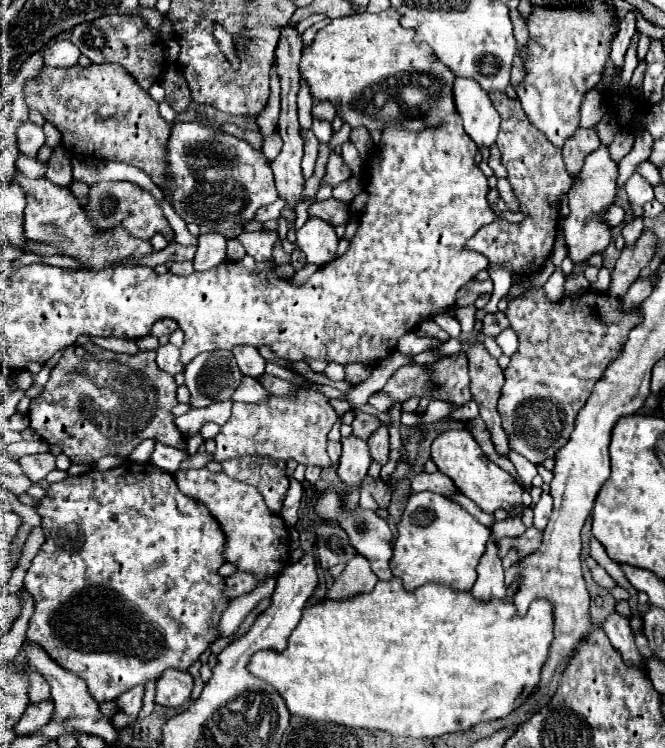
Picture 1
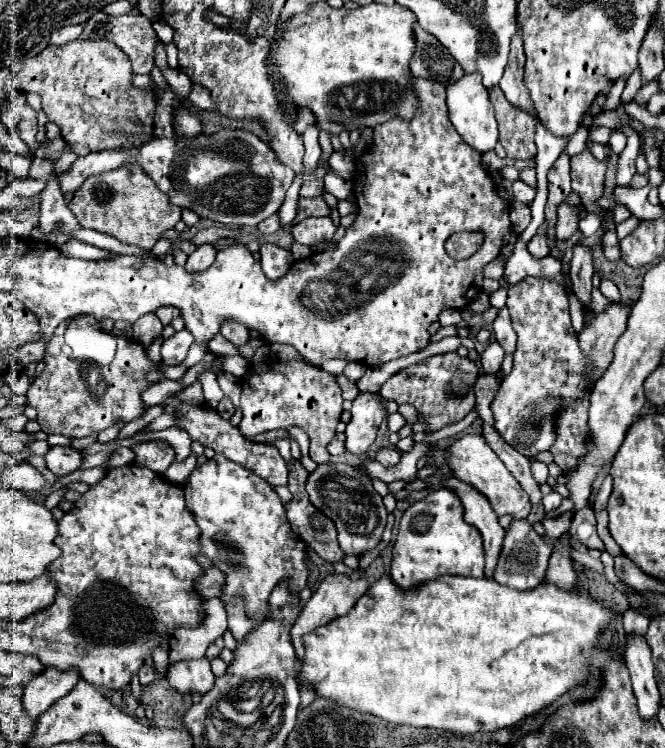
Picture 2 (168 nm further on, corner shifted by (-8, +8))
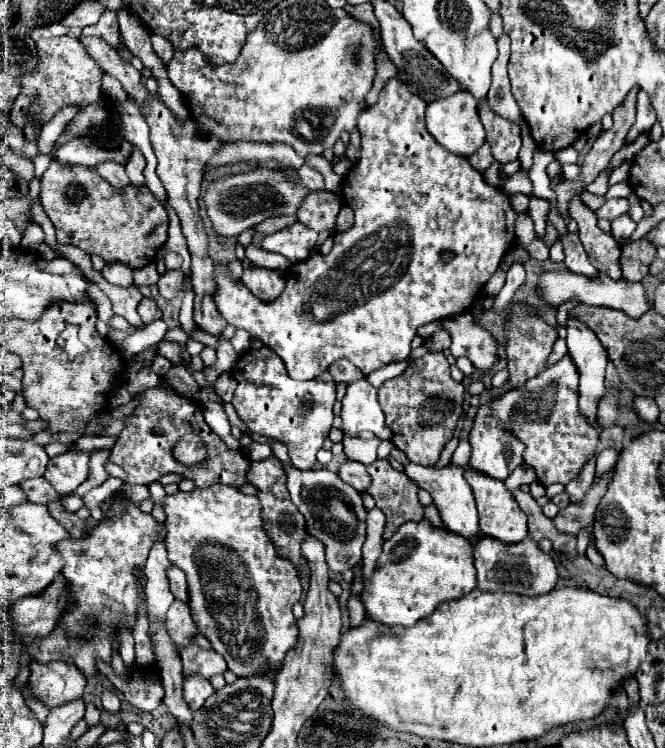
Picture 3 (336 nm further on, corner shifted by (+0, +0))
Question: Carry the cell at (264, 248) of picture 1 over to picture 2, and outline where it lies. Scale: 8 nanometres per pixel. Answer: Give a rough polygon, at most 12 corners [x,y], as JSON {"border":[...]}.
{"border":[[276,244],[260,246],[260,264],[268,278],[280,278],[294,258]]}

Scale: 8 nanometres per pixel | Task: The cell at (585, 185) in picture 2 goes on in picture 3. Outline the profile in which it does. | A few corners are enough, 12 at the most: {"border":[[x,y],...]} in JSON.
{"border":[[572,200],[580,242],[592,266],[622,278],[620,246],[598,228],[596,214]]}

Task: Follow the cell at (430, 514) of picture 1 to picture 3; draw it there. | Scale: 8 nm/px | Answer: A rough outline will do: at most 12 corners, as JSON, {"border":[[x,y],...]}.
{"border":[[428,520],[384,542],[360,600],[414,626],[476,588],[472,544]]}

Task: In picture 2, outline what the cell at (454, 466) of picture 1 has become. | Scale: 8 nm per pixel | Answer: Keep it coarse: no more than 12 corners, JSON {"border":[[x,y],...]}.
{"border":[[466,434],[446,450],[458,480],[498,516],[530,514],[528,494],[488,448]]}

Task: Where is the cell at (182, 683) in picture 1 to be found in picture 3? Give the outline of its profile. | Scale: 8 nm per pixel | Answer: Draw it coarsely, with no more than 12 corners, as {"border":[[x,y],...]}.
{"border":[[202,676],[184,680],[184,700],[200,710],[212,692]]}

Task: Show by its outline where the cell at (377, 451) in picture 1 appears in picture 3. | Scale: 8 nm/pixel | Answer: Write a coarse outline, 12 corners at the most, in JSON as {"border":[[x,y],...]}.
{"border":[[388,460],[372,462],[366,492],[386,516],[384,540],[424,520],[418,488]]}

